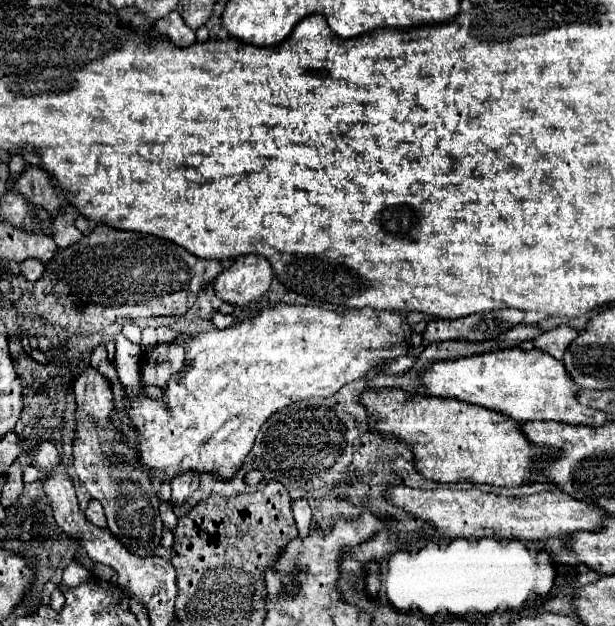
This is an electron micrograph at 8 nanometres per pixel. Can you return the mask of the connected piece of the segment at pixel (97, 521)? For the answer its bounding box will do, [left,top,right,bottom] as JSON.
[86,500,106,528]

